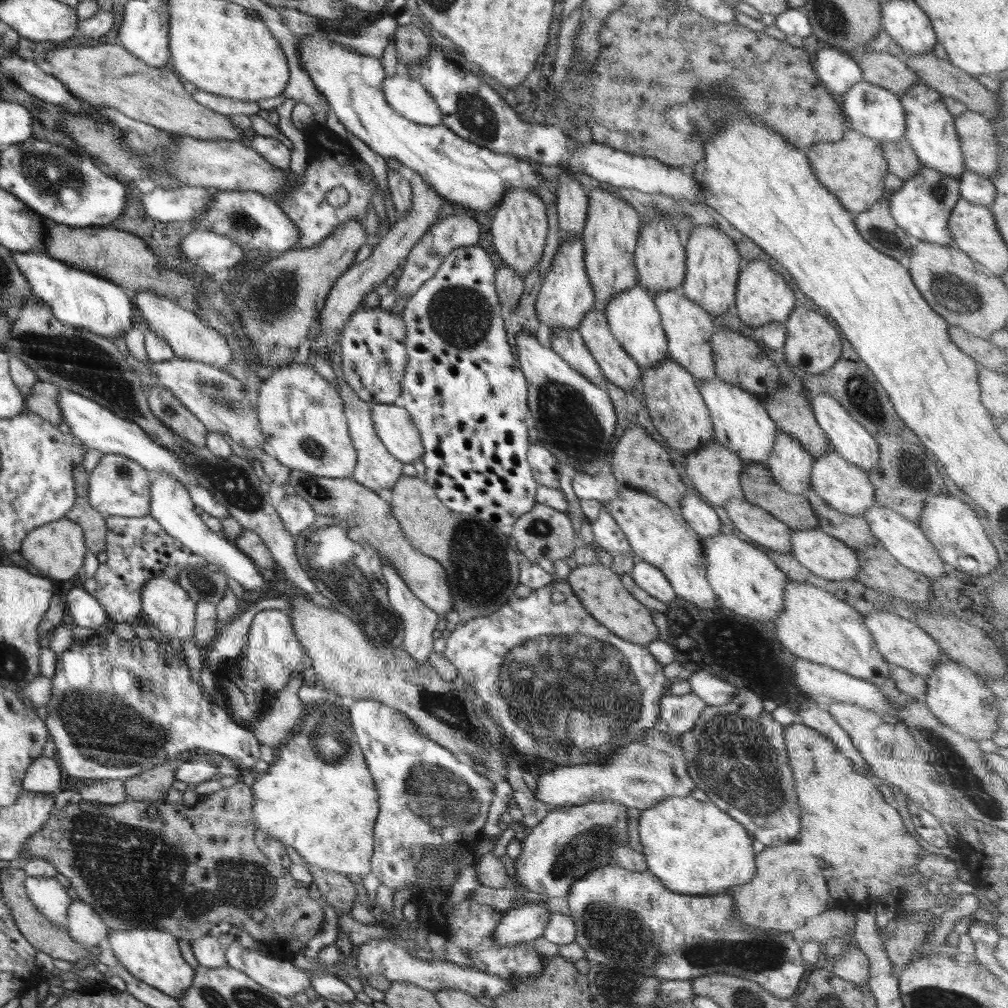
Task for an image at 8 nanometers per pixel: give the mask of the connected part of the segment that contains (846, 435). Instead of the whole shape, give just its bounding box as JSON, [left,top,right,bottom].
[810,394,880,473]

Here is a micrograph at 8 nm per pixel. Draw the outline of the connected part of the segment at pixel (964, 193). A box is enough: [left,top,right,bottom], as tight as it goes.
[958,170,996,207]

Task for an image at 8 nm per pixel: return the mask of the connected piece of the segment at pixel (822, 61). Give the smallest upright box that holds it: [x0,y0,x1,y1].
[813,45,863,94]

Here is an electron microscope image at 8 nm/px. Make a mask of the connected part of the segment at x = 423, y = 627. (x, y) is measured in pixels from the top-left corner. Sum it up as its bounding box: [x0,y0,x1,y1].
[381,561,441,664]

